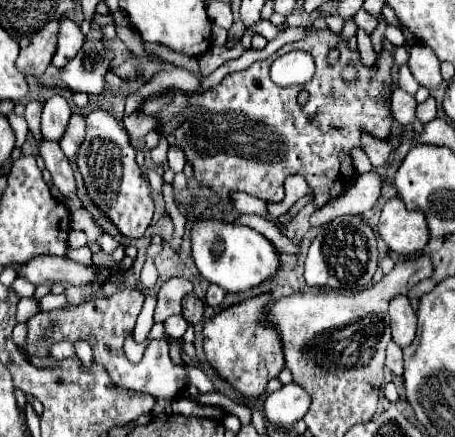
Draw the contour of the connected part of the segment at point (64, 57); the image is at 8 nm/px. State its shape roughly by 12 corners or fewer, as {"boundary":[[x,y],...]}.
{"boundary":[[62,19],[52,65],[62,69],[84,45],[84,33]]}

